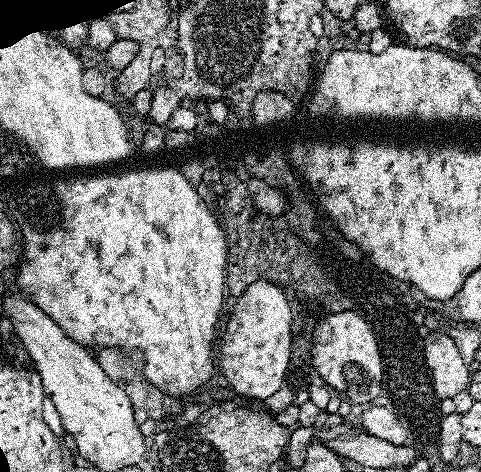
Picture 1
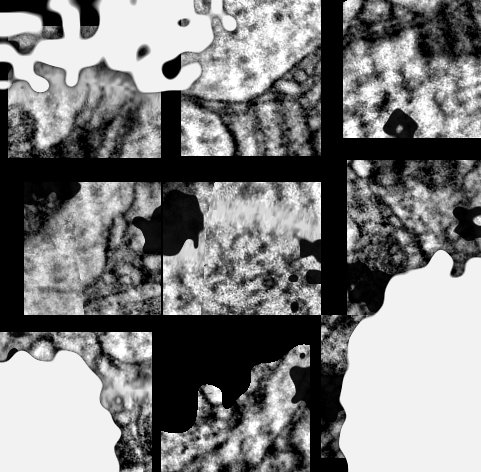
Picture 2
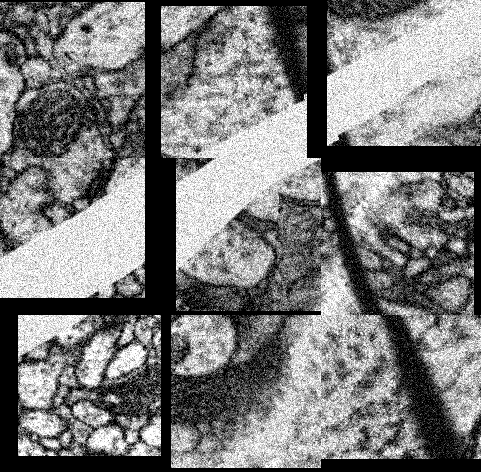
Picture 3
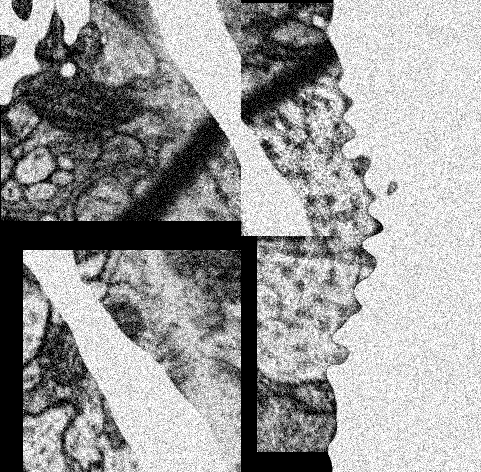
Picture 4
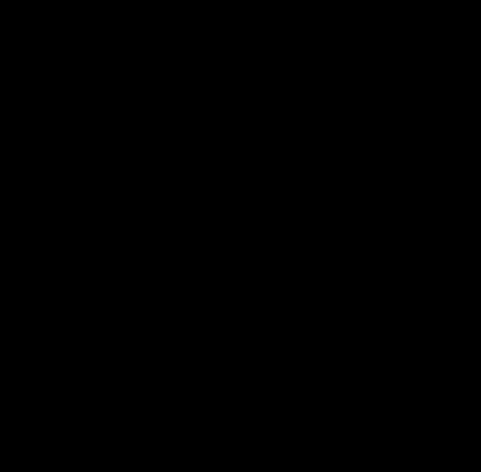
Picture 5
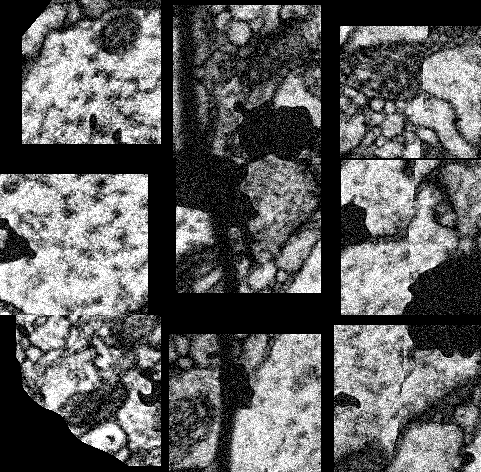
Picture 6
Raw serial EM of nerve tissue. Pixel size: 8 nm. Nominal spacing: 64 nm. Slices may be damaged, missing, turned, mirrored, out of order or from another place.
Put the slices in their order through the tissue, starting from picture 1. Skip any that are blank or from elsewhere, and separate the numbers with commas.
1, 3, 2, 4, 6

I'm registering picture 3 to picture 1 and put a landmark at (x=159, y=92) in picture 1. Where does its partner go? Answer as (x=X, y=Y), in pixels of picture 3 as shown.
(x=467, y=181)

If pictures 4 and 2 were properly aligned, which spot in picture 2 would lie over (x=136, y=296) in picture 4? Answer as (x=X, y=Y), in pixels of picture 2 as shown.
(x=383, y=225)

